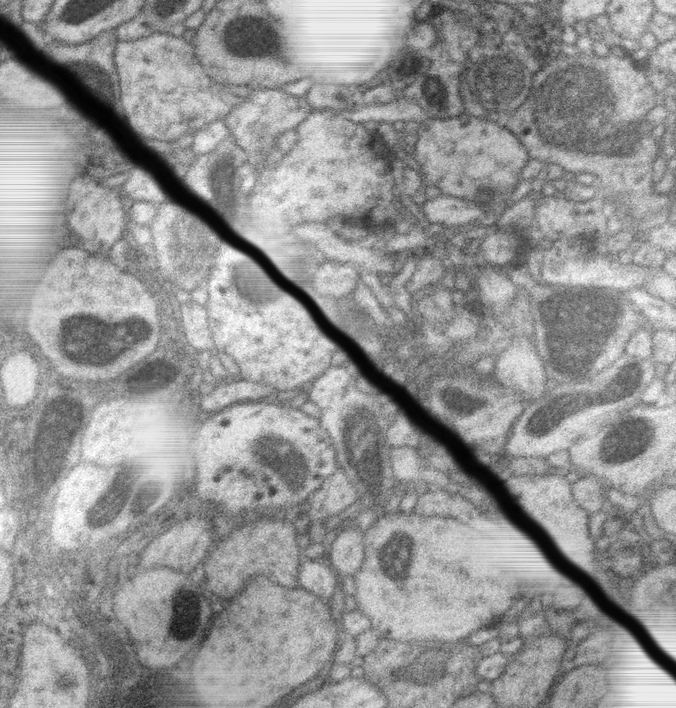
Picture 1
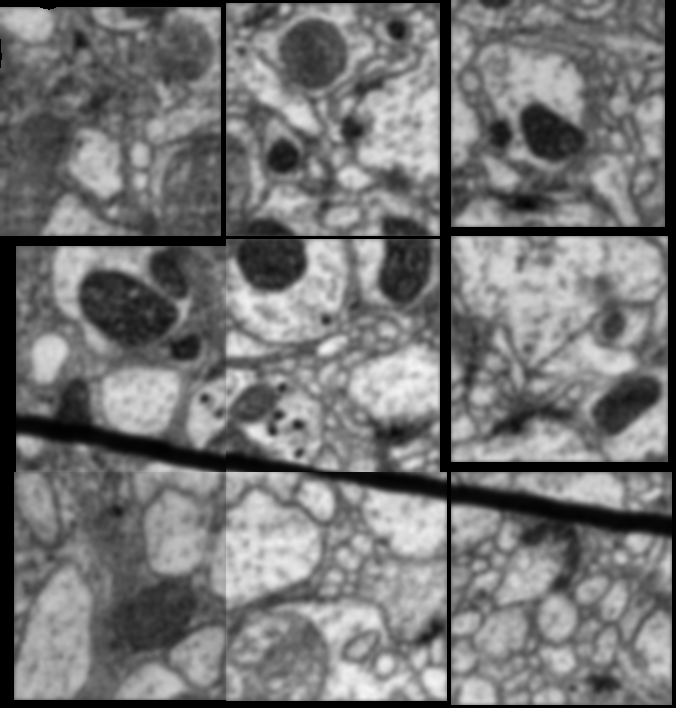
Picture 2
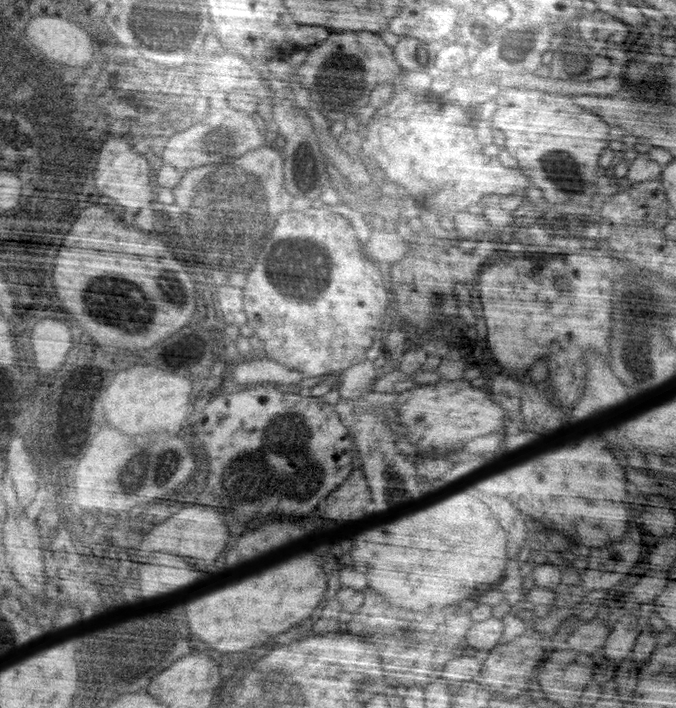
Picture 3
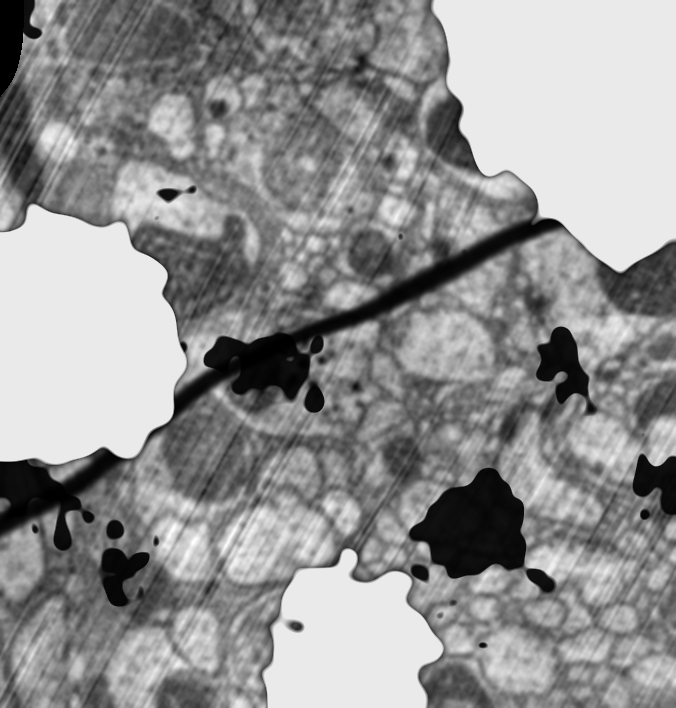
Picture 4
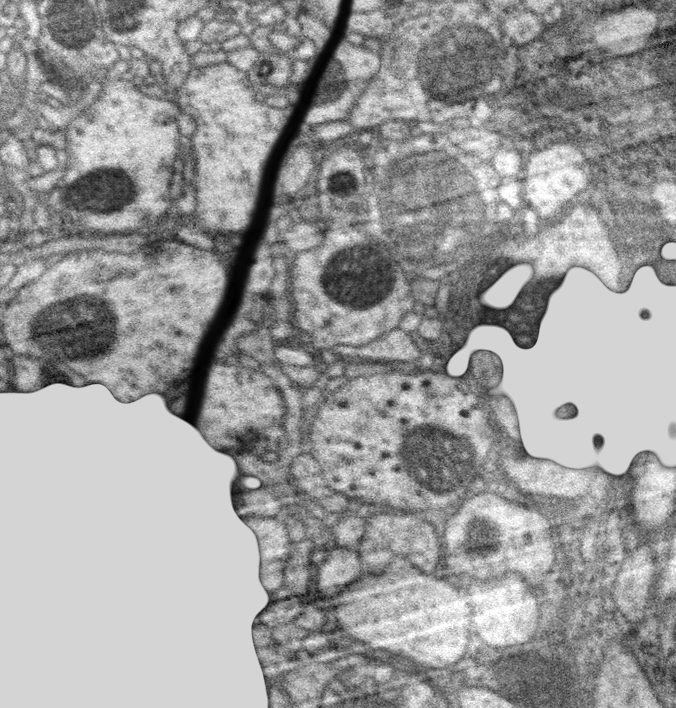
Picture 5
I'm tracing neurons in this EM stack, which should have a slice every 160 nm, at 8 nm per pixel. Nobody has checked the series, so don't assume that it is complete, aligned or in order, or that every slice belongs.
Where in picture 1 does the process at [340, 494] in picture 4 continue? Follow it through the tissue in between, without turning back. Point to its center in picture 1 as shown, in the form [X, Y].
[315, 576]

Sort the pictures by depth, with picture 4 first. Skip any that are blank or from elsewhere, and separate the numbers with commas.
4, 5, 2, 3, 1

